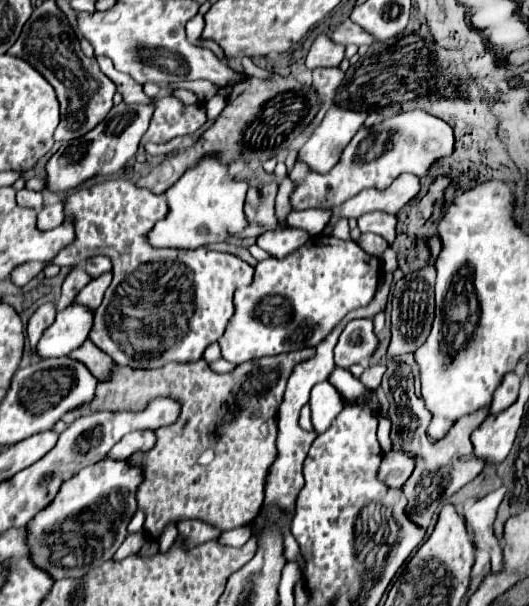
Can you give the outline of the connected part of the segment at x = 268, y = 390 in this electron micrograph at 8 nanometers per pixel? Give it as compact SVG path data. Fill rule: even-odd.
M306 347L306 349L300 349L300 351L292 351L292 353L280 353L280 355L274 355L274 357L252 359L252 361L242 363L242 365L238 365L234 371L224 373L224 375L214 373L214 371L208 367L208 363L206 363L204 359L198 359L196 363L168 363L168 365L158 367L158 369L132 369L132 367L120 367L120 365L114 363L114 365L112 365L112 371L110 371L110 377L108 377L106 381L98 381L98 385L96 385L96 399L92 399L94 403L92 403L92 405L88 403L86 407L76 407L76 411L70 411L64 421L68 423L68 419L74 419L74 415L88 415L88 413L92 413L92 411L104 411L104 409L108 409L108 411L120 411L120 409L140 411L140 409L144 409L144 405L146 405L150 399L154 399L154 397L174 397L174 399L182 401L180 419L178 419L172 427L162 427L162 429L154 431L154 433L156 433L156 445L154 445L154 449L148 451L148 453L136 453L136 455L130 457L132 463L138 463L138 465L144 467L144 481L142 481L142 485L138 487L138 495L136 495L138 507L146 513L146 523L144 523L144 527L146 527L146 531L148 531L150 535L160 535L160 531L164 529L164 525L170 523L170 521L178 523L178 521L182 521L182 519L202 519L202 521L212 523L212 525L218 527L220 531L228 531L228 529L232 529L232 527L242 527L242 525L252 523L252 521L258 517L258 513L260 513L260 507L262 507L262 503L264 503L264 475L268 475L268 467L272 467L272 463L274 463L274 459L276 459L276 431L278 431L278 419L276 419L276 415L278 415L278 407L280 407L280 403L282 403L282 395L284 395L284 389L286 389L286 381L288 381L290 373L292 373L294 365L300 363L300 361L306 361L306 359L312 357L312 355L314 355L314 347Z

